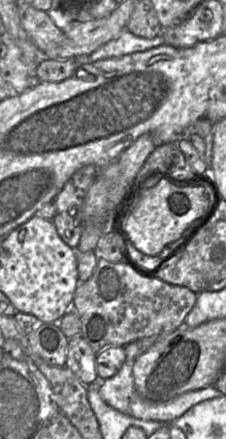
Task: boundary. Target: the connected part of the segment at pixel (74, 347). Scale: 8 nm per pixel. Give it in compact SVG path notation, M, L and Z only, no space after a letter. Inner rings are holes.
M79 335L69 339L66 367L85 386L93 383L98 377L96 371L96 355L82 336Z

